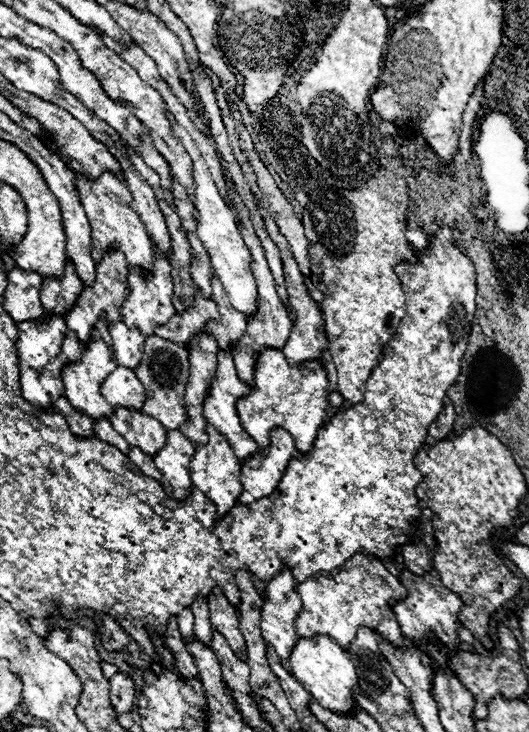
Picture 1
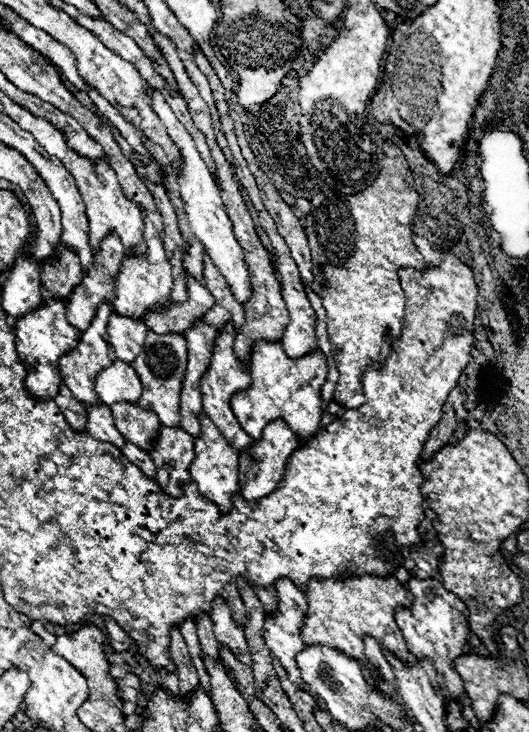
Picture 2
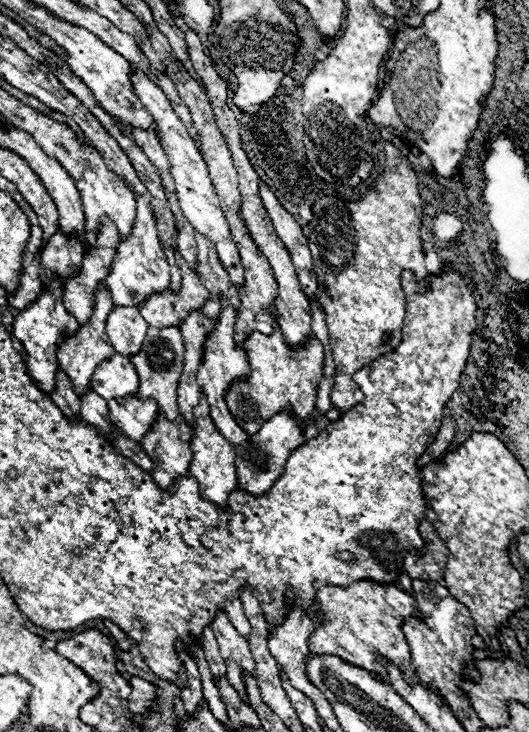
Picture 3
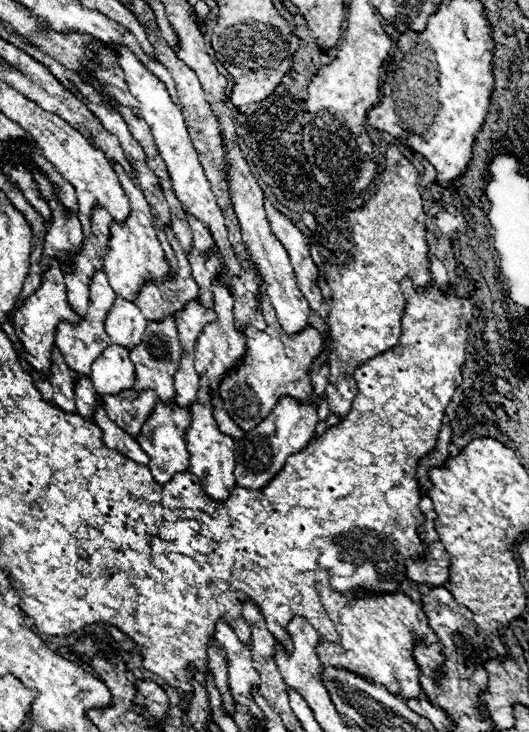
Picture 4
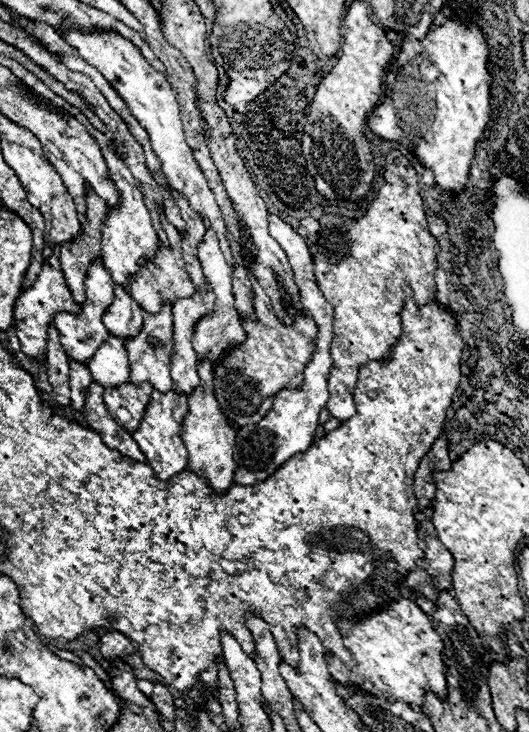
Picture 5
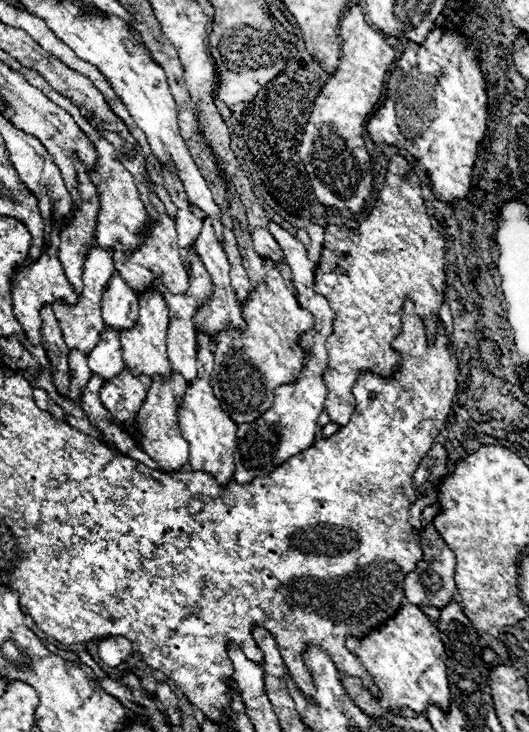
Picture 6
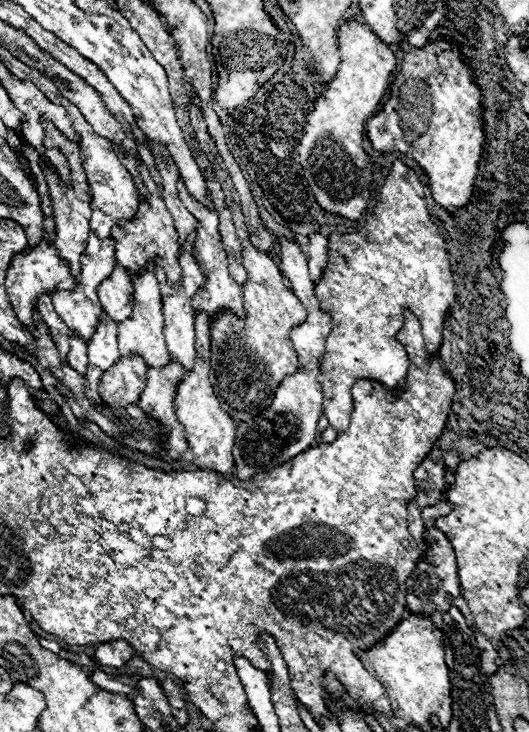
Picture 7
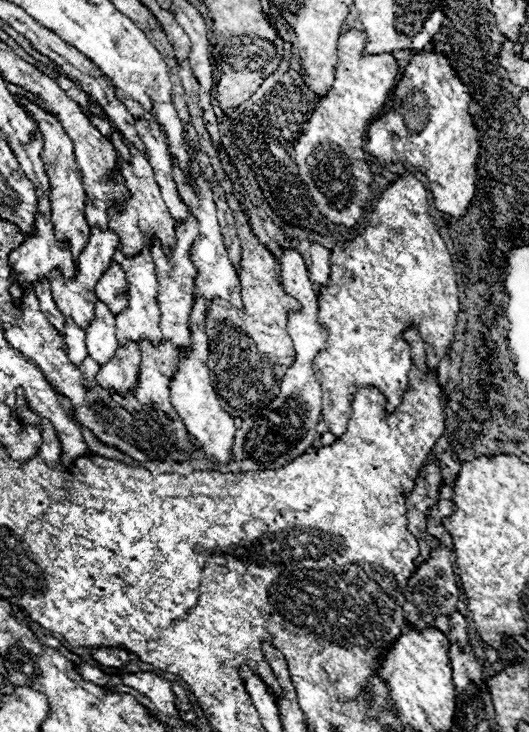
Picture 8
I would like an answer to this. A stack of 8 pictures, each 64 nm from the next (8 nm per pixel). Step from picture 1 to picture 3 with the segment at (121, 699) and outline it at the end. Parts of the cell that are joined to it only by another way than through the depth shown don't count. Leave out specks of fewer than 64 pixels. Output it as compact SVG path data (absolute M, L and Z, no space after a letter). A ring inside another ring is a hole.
M132 676L130 686L132 686L132 694L128 698L128 708L132 714L144 714L150 708L158 706L158 694L156 694L156 686L152 682Z

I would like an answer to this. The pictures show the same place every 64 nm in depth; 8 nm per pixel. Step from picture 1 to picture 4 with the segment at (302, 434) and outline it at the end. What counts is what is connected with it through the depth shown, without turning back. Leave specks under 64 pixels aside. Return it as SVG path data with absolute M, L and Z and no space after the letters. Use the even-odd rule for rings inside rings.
M260 294L260 312L262 312L264 320L268 322L266 330L258 330L254 326L244 328L244 334L248 338L246 354L236 368L232 368L228 374L224 374L224 378L220 380L220 386L218 386L218 394L222 398L224 410L228 410L230 418L242 430L252 430L254 426L258 426L272 412L278 398L282 398L284 394L290 394L292 398L296 398L300 402L308 400L308 394L312 392L308 370L310 370L312 360L322 350L322 336L312 326L306 326L304 330L288 336L280 328L278 320L274 316L274 308L266 294Z

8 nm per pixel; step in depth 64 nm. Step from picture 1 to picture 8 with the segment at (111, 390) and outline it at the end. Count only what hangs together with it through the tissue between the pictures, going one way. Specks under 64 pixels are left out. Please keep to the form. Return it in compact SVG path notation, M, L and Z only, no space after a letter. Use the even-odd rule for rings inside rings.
M102 300L94 302L94 320L90 322L88 328L84 328L84 334L86 334L88 354L98 364L108 362L116 352L118 340L114 330L114 314Z

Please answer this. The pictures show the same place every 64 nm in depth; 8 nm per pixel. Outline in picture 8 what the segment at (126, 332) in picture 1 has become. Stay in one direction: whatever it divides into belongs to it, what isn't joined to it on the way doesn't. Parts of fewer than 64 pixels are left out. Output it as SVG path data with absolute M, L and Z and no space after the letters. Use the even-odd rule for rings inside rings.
M116 262L108 266L108 272L104 272L96 284L96 298L100 298L114 314L126 306L126 276Z

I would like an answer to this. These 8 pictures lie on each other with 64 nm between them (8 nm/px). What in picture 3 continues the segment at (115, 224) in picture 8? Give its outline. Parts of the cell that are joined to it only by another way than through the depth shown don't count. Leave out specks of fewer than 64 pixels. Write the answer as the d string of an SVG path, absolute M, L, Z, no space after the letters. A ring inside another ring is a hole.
M176 252L176 262L180 264L180 272L182 272L182 286L180 292L172 292L170 288L156 292L152 296L148 296L144 302L140 302L140 312L142 318L156 328L164 328L164 326L178 326L182 318L186 318L190 314L190 310L194 308L202 308L202 304L206 302L206 288L200 284L200 280L196 278L194 270L190 270L190 266L186 264L186 260Z

